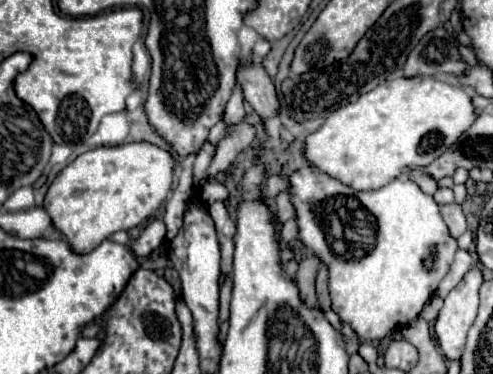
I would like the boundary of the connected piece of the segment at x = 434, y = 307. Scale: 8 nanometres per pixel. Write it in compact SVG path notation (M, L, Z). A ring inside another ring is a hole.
M439 295L431 297L431 301L429 301L429 303L423 307L423 311L421 311L421 317L425 317L425 321L427 321L427 323L433 323L433 321L437 319L437 313L439 313L441 305L443 305L443 299L441 299Z

